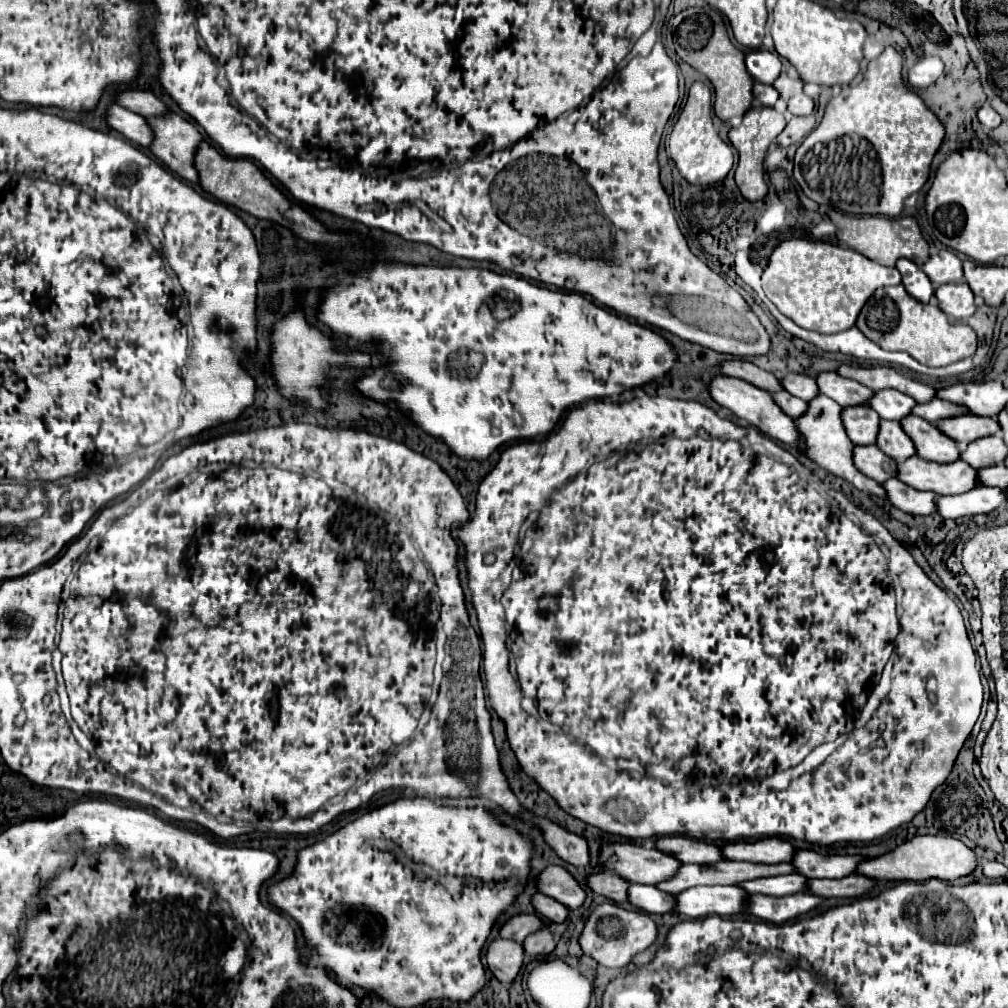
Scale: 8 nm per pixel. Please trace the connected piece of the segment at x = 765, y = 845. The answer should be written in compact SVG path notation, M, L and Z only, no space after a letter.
M766 837L762 841L746 841L746 843L728 843L722 849L726 849L726 859L736 859L736 861L782 863L782 861L792 861L794 859L794 847L782 837Z

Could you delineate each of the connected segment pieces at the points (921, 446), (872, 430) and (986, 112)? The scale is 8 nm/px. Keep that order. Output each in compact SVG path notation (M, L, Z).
M904 417L900 425L914 441L918 457L934 463L954 463L960 459L958 443L936 429L936 425L926 423L922 417Z
M870 405L846 407L842 411L844 427L854 445L874 445L880 429L880 417Z
M984 105L984 107L978 111L978 119L980 119L980 123L982 123L986 129L994 129L994 127L998 127L998 125L1002 123L1000 115L998 115L990 105Z

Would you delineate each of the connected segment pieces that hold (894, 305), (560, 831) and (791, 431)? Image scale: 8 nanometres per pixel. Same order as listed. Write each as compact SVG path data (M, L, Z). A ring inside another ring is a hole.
M904 285L880 287L866 301L856 327L886 351L904 351L928 367L944 367L972 357L976 351L976 333L970 325L950 319L938 305L920 303L908 295Z
M536 819L534 823L544 831L544 839L550 843L550 847L558 853L560 859L564 859L576 867L590 865L588 843L584 837L570 833L564 827L560 827L552 821L546 821L546 819Z
M726 375L714 377L708 389L710 389L712 399L714 399L718 405L722 405L722 407L726 407L728 411L732 411L738 419L750 423L752 427L756 427L758 431L762 431L764 435L768 435L770 439L776 439L776 441L780 441L780 443L784 443L784 445L790 445L790 447L798 449L800 453L806 453L804 437L802 437L802 433L796 429L794 419L788 417L786 413L782 413L782 409L774 403L772 395L766 393L764 389L758 389L758 387L746 383L746 381L738 381L738 379L734 379L734 377L726 377Z

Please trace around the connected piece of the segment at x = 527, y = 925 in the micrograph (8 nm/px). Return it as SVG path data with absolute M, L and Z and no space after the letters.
M516 915L508 923L504 923L504 927L500 929L500 937L512 939L516 943L524 943L528 935L540 929L544 929L544 923L542 919L538 919L538 915Z

